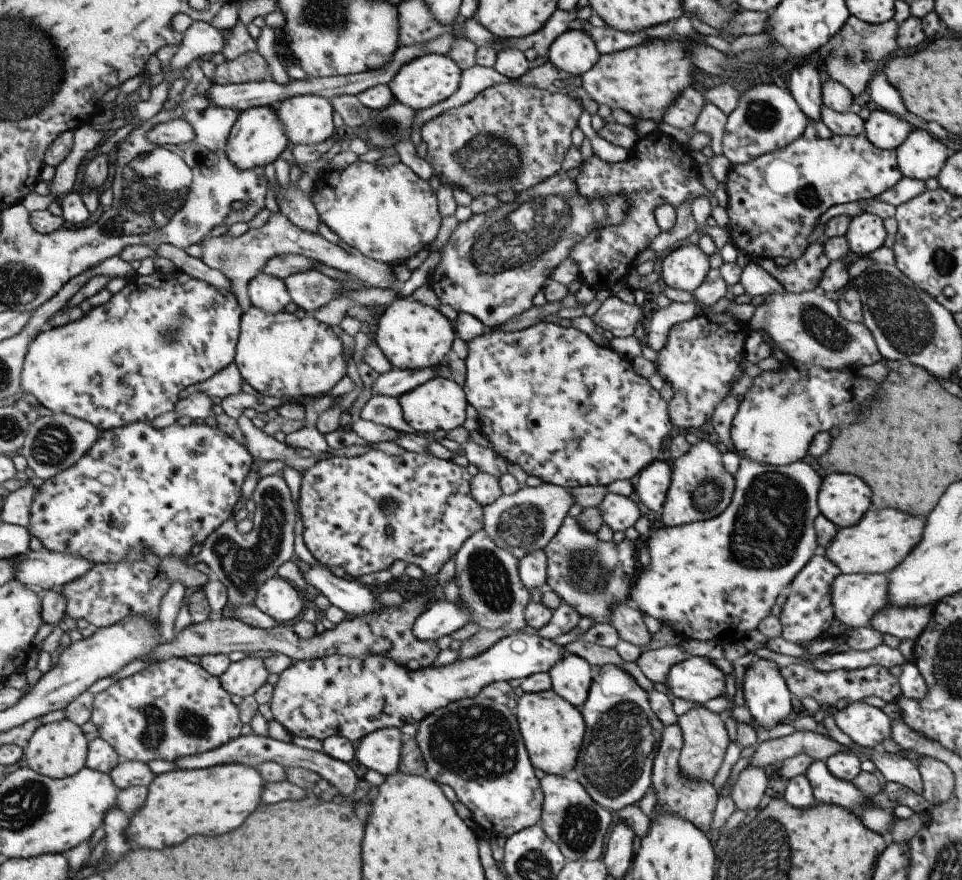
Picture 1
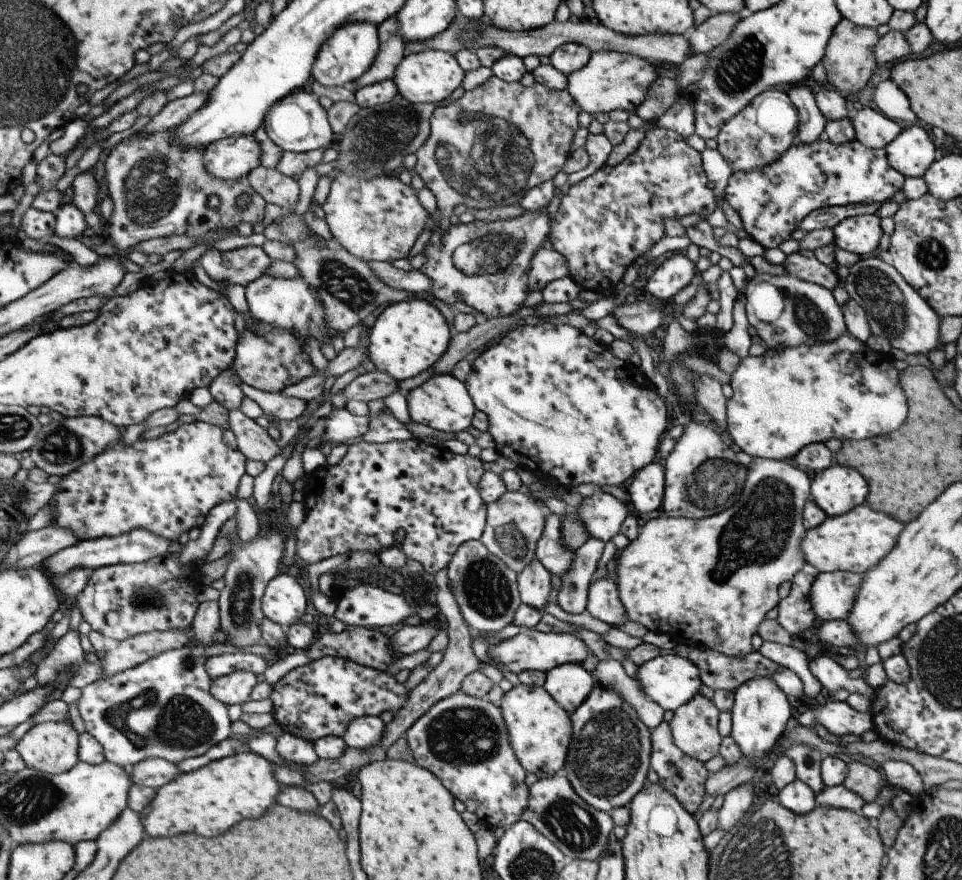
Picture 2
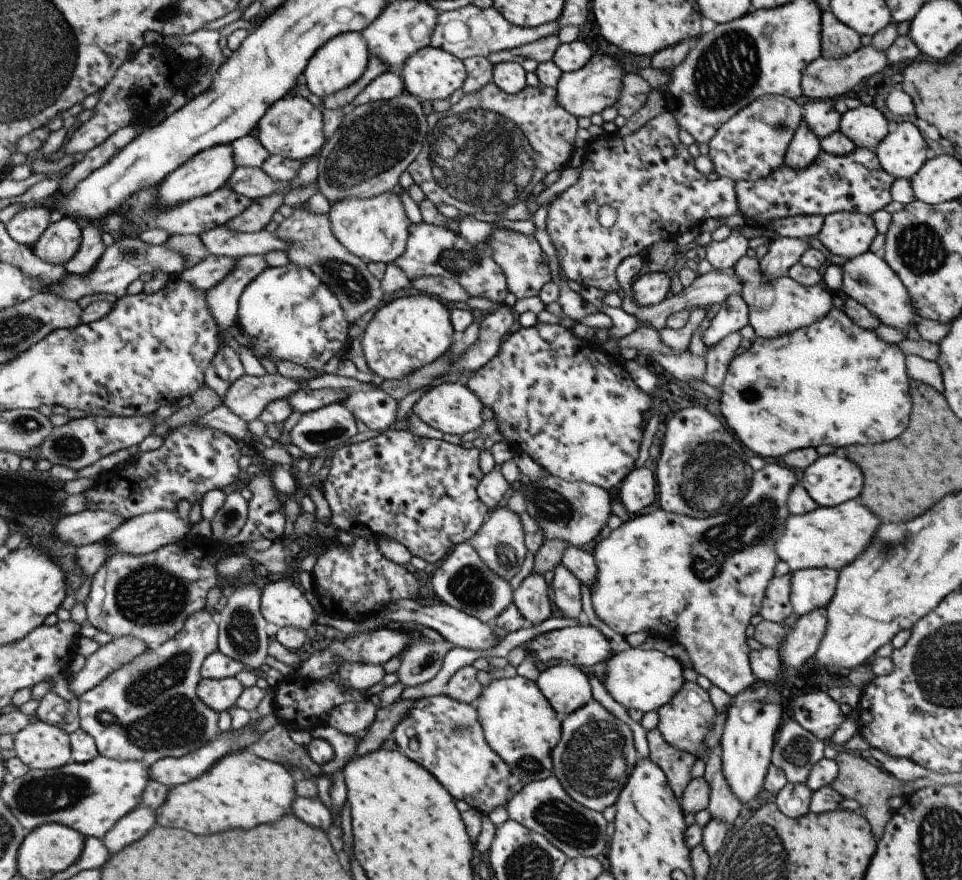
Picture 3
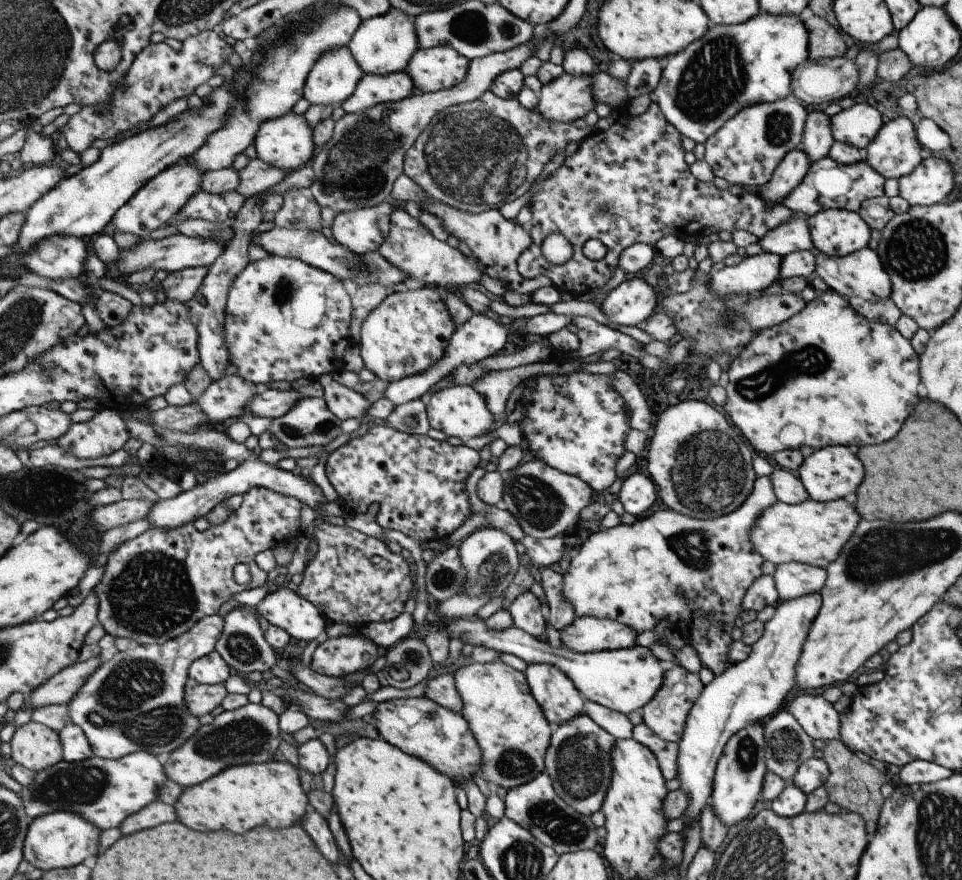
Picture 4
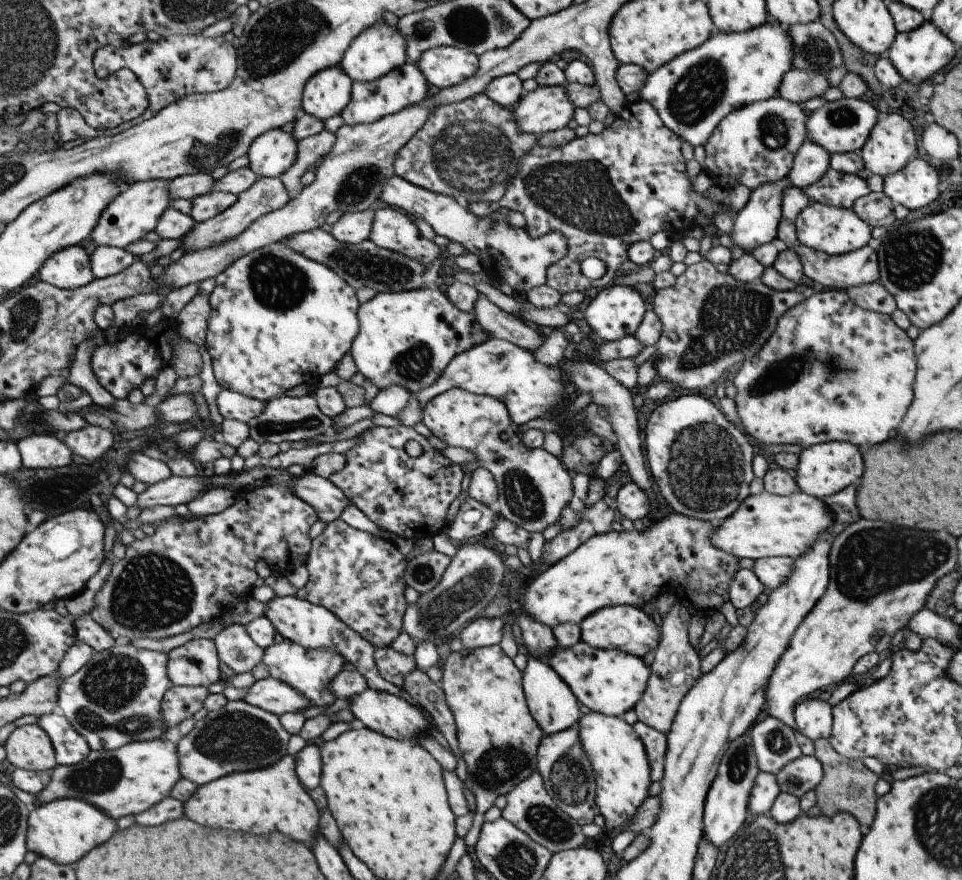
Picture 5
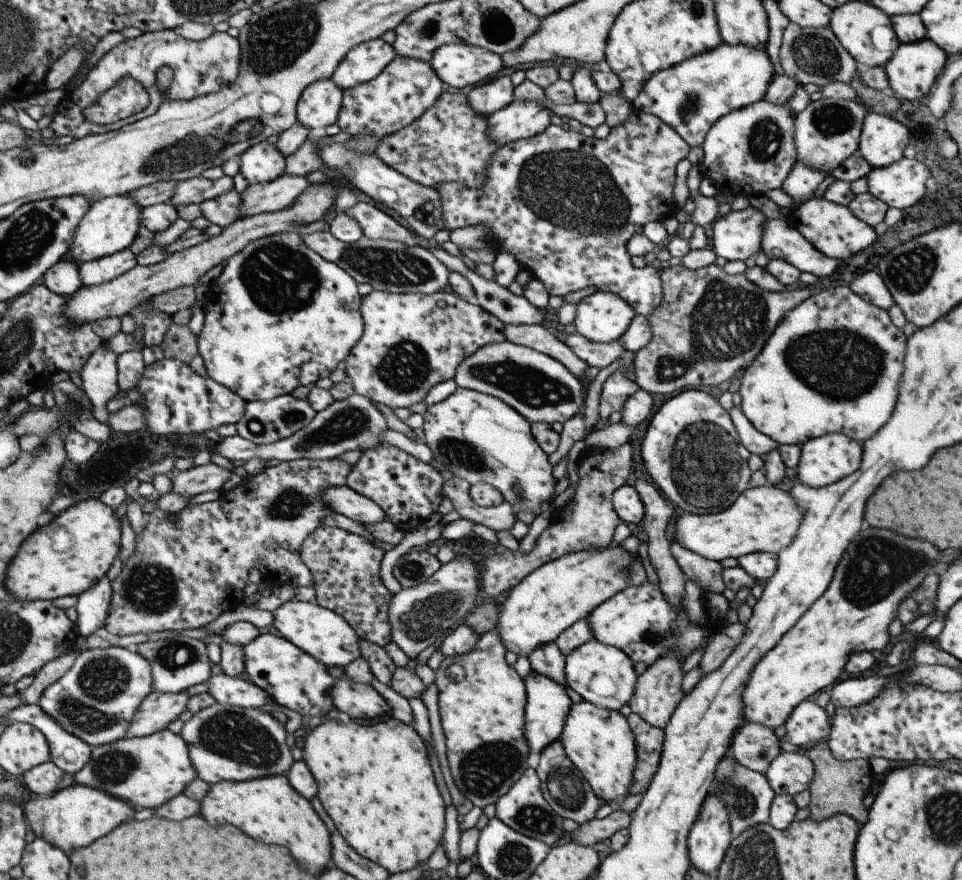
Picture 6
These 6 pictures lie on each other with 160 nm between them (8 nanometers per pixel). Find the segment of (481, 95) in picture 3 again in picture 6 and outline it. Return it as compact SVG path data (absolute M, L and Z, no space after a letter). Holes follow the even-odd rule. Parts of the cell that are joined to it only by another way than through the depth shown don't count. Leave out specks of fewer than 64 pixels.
M443 90L434 103L421 113L421 116L403 128L397 129L397 132L380 138L374 154L389 168L423 186L435 187L443 183L459 183L468 189L478 189L484 186L492 154L501 148L488 137L487 126L487 117L476 113L468 105L467 97L463 92L451 94Z

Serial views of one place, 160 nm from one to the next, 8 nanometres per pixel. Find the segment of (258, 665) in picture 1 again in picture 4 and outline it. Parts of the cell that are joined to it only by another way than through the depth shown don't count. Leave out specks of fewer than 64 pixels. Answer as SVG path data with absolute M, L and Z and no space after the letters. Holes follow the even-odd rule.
M193 679L188 680L185 688L185 700L187 708L193 716L203 716L213 712L221 706L221 702L227 698L225 684L203 685Z

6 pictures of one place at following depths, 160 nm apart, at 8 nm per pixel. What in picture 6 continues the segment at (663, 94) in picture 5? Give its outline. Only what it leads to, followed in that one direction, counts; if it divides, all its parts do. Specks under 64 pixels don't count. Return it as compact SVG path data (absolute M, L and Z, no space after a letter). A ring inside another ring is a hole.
M721 41L714 49L701 52L695 56L690 56L688 59L683 60L679 64L673 65L669 68L664 68L654 72L643 84L639 94L632 100L631 106L638 108L639 111L649 113L656 116L662 123L675 129L675 132L691 147L701 146L705 133L712 127L712 124L720 119L724 114L731 112L732 110L756 103L764 98L764 94L768 84L772 81L772 77L775 76L774 68L772 67L769 55L760 48L753 48L749 45L728 45Z

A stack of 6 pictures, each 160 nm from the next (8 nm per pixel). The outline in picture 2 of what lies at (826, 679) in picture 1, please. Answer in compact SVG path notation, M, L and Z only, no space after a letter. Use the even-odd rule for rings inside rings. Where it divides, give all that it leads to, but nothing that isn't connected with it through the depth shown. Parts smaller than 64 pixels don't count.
M677 643L672 649L673 655L687 658L697 666L700 682L712 690L734 692L743 682L754 677L767 677L767 674L779 668L775 662L763 658L757 651L739 658L727 658L719 652L681 643Z

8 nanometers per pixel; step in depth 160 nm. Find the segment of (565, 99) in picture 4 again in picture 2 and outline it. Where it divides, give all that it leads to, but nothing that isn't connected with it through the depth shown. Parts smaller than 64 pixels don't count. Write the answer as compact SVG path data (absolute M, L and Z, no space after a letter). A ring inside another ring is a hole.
M593 52L585 66L566 75L565 90L579 110L592 115L622 109L630 114L647 96L649 84L657 80L655 66L647 60L617 52Z

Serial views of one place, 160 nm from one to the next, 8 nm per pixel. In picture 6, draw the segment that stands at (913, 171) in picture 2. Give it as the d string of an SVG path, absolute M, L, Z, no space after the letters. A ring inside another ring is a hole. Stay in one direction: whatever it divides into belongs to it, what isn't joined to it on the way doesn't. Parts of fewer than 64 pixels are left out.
M868 111L858 138L857 153L871 169L888 167L903 158L909 132L893 117Z

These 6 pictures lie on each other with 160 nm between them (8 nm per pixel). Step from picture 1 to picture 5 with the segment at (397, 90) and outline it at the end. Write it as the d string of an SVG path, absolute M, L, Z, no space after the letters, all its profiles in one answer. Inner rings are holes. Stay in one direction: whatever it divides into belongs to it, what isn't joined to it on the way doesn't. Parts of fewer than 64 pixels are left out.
M449 46L425 50L414 64L434 91L459 84L479 68L473 52Z

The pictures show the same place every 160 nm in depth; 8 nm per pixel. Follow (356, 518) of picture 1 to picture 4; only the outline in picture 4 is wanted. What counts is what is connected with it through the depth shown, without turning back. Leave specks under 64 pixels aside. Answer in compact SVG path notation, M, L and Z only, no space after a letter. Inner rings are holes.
M375 424L363 436L353 437L329 453L325 460L325 477L347 513L363 514L371 504L377 504L379 510L374 521L382 529L399 531L423 543L446 538L471 515L465 480L479 461L478 452L467 446L449 446L445 441L432 440L426 435L399 433L389 426Z

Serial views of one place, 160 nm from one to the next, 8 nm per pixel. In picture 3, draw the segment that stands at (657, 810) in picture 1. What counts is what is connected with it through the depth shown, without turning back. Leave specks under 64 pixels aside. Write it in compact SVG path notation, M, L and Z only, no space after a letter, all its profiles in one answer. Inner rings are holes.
M656 727L646 731L645 738L649 746L649 758L661 768L673 795L681 798L681 792L692 780L691 766L697 758L667 744Z

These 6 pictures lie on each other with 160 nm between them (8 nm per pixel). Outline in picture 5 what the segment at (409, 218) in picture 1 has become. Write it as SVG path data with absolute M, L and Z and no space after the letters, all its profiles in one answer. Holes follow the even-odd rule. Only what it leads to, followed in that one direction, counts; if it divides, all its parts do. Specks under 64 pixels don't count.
M370 209L343 213L337 222L331 224L329 233L341 243L359 244L370 237L371 222L373 210Z

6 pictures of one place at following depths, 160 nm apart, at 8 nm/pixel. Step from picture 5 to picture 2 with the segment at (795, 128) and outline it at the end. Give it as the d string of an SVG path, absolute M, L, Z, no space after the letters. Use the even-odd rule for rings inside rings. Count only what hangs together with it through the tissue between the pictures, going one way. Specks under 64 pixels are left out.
M768 89L755 96L736 116L727 120L717 136L717 152L727 162L731 172L759 170L780 158L795 142L797 112L791 100L781 90Z

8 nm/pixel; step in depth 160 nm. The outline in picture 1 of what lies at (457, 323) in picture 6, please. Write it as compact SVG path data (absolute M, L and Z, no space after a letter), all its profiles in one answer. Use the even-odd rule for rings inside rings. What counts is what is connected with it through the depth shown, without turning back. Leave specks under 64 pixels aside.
M409 296L399 297L385 306L375 331L374 342L393 369L437 367L443 356L451 350L456 337L452 324L438 309L421 304Z

